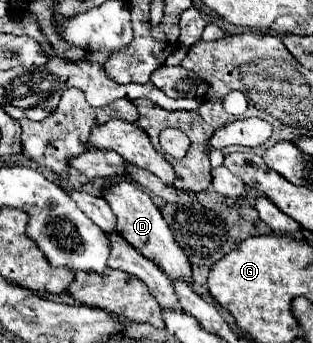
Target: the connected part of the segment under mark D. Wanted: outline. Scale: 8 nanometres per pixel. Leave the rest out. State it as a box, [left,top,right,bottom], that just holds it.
[101,181,191,283]

